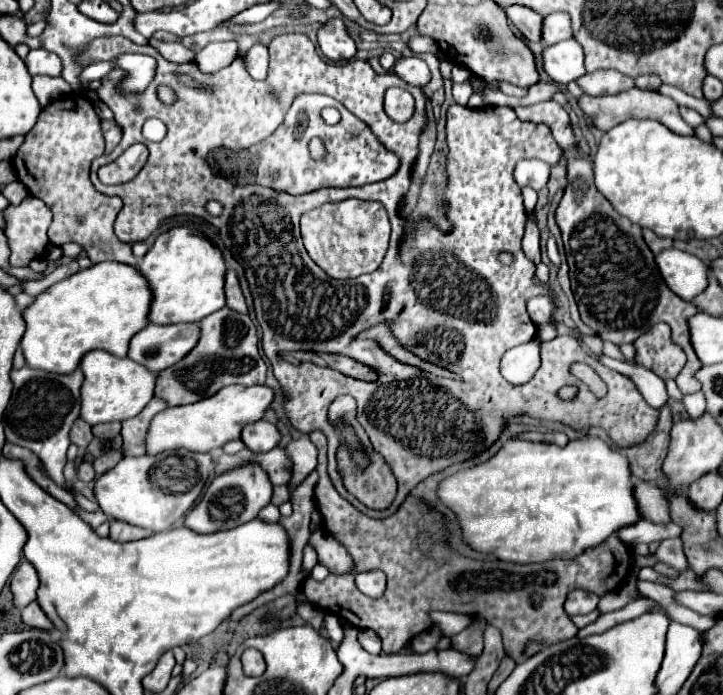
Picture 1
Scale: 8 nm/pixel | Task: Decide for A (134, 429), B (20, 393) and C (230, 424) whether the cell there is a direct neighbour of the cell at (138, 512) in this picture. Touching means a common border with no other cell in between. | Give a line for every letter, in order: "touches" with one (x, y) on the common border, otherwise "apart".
A: touches (133, 456)
B: touches (96, 502)
C: touches (179, 449)

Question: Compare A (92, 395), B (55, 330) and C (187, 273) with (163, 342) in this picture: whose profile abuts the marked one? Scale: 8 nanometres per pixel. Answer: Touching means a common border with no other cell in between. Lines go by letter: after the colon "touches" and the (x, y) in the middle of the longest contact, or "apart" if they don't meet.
A: touches (141, 364)
B: touches (132, 336)
C: touches (172, 323)

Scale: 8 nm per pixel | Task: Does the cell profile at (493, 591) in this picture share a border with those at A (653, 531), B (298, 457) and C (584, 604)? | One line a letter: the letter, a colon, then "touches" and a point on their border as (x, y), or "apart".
A: touches (621, 541)
B: touches (316, 448)
C: touches (573, 590)

